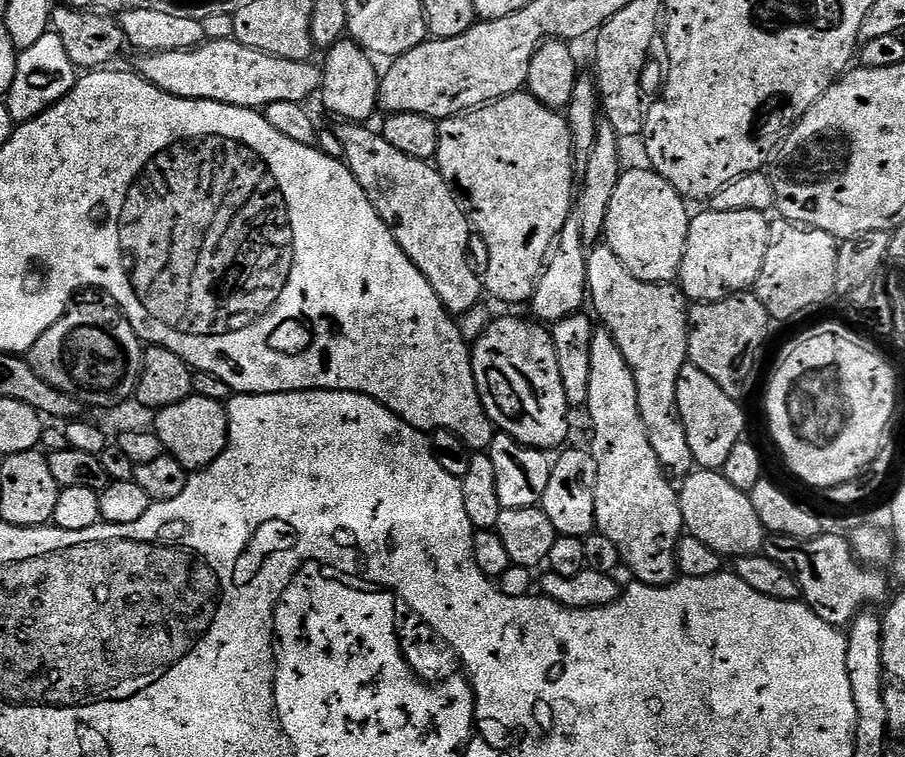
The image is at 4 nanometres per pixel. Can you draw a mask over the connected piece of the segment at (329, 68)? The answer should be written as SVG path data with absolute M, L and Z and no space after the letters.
M351 38L339 40L333 48L327 49L325 56L328 57L322 63L322 83L318 93L319 99L324 99L325 110L340 116L336 118L344 122L371 121L380 102L382 76L379 71L376 73L377 61Z

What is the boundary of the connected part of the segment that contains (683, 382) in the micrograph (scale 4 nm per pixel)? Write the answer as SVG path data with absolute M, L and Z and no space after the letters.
M691 362L682 366L678 374L678 414L686 426L686 439L690 441L693 465L700 470L723 469L730 450L745 435L744 412L741 401L730 398L710 374L702 374Z

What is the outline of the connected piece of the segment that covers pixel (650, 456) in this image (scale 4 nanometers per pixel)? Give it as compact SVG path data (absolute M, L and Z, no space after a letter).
M607 330L593 331L590 342L590 394L586 405L588 416L592 419L592 444L590 451L598 466L598 482L594 490L594 510L596 528L616 547L624 564L633 572L641 584L662 586L677 579L676 547L681 536L685 535L684 519L680 509L680 493L677 485L666 475L664 467L650 446L642 414L638 410L638 386L634 374L618 350L618 342Z

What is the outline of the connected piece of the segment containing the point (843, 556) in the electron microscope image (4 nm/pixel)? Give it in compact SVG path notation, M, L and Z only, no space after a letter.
M825 534L818 538L790 538L789 536L765 535L763 555L768 556L778 566L790 570L798 582L803 603L822 618L822 622L837 626L851 625L859 612L869 606L876 606L884 595L887 597L888 580L883 571L856 559L851 543L840 536Z

